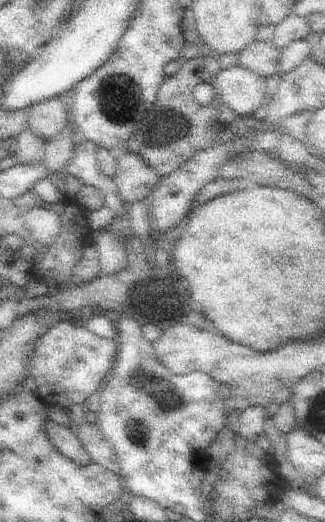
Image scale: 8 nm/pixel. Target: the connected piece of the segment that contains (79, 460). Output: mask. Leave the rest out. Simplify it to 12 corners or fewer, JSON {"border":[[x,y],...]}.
{"border":[[46,419],[46,433],[80,467],[94,463],[72,429]]}

